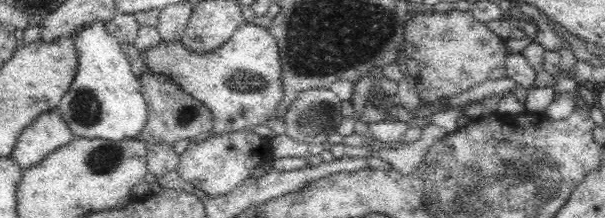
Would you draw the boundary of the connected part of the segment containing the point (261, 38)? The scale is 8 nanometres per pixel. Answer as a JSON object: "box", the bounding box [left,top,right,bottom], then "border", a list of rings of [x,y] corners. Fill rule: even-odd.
{"box":[143,22,284,134],"border":[[[252,22],[242,24],[223,46],[213,52],[190,52],[182,46],[181,40],[172,40],[160,41],[144,56],[146,59],[143,61],[150,71],[168,76],[186,94],[204,103],[214,117],[213,134],[267,125],[284,99],[283,65],[278,42],[268,27]]]}

